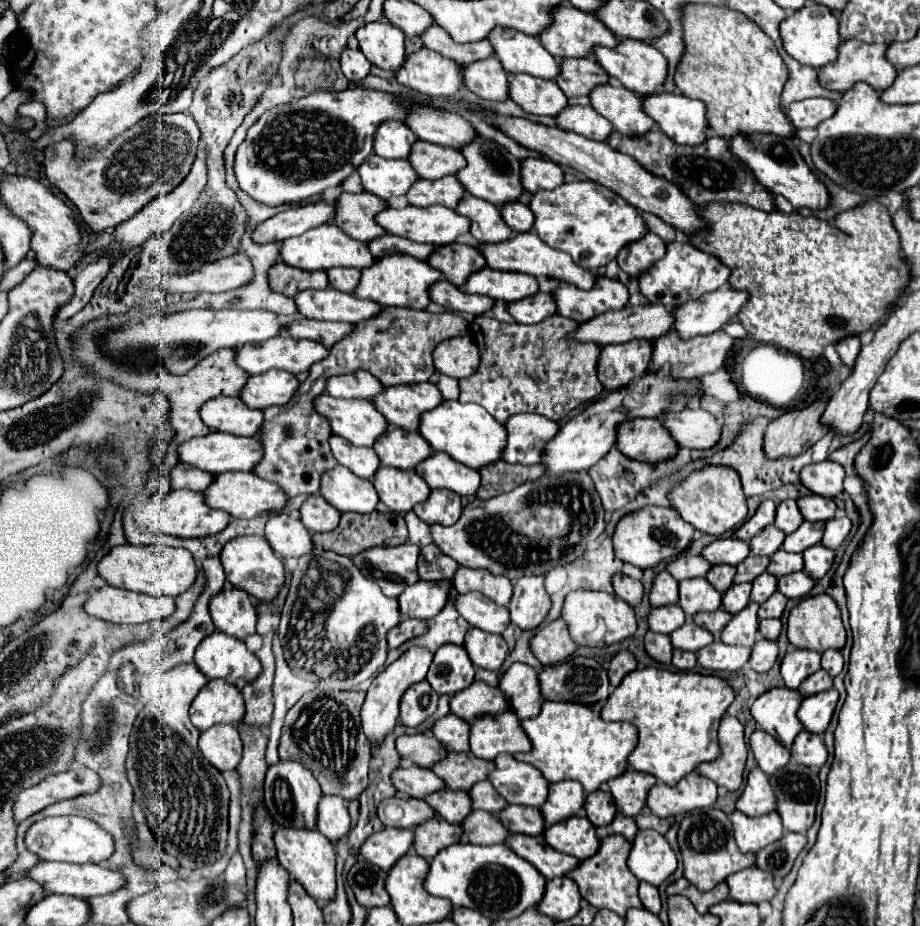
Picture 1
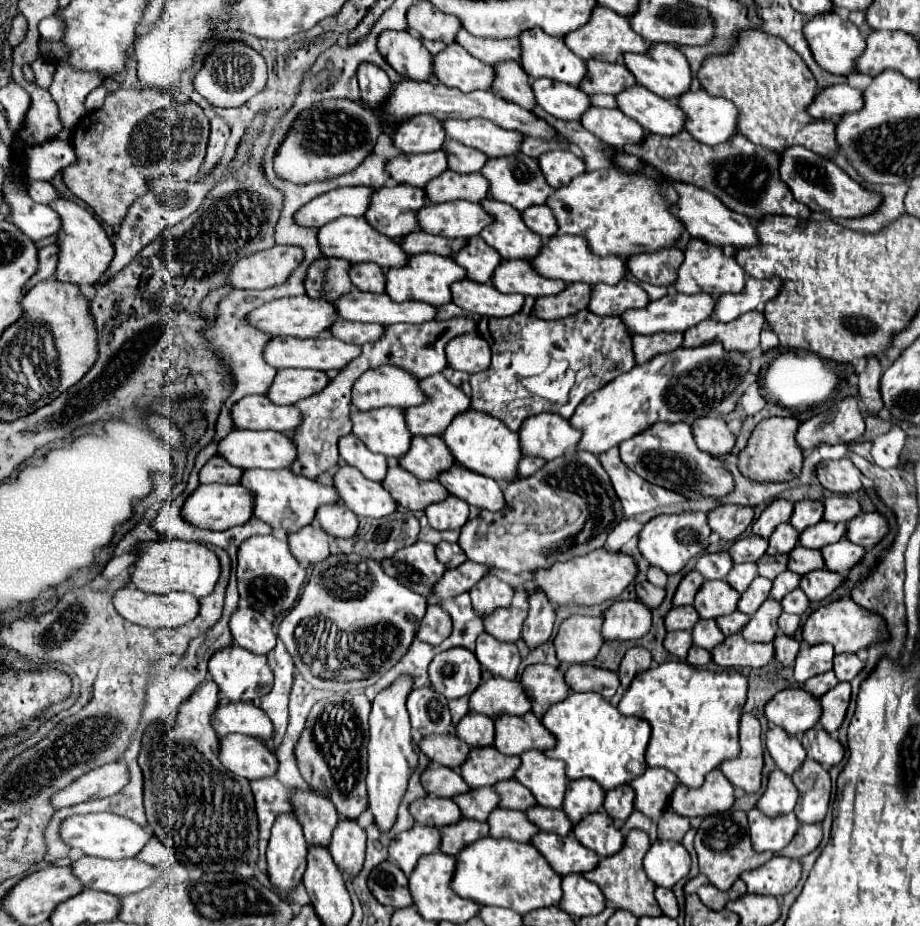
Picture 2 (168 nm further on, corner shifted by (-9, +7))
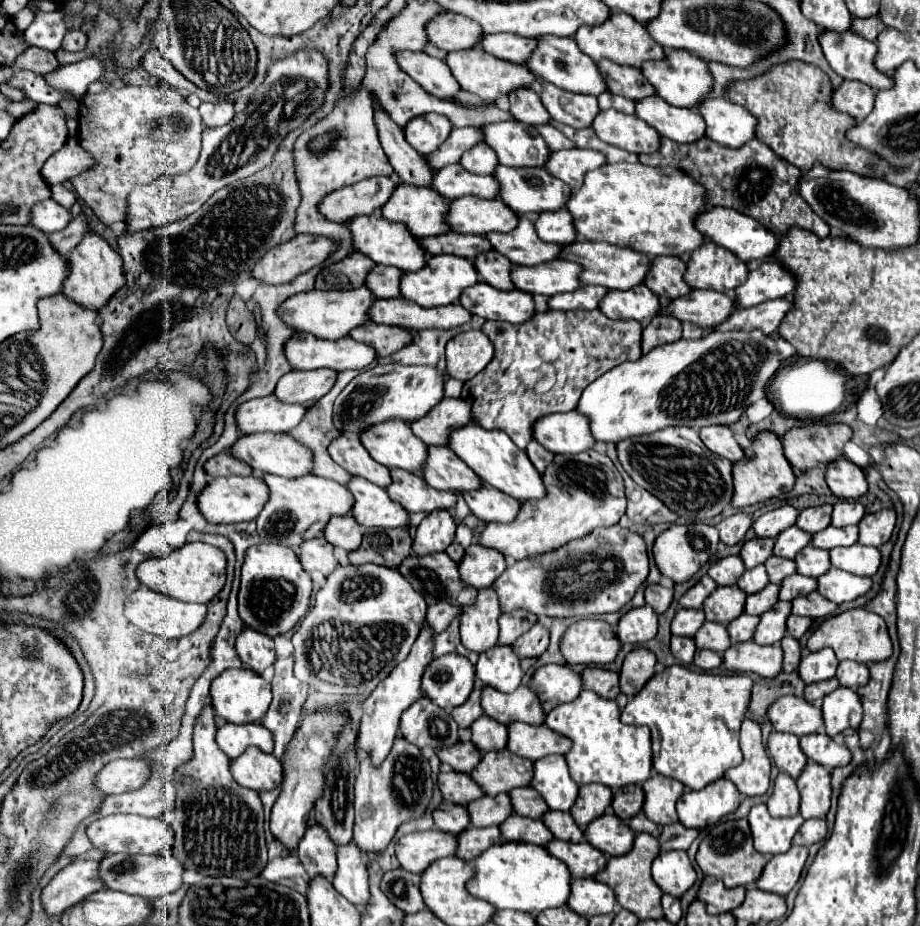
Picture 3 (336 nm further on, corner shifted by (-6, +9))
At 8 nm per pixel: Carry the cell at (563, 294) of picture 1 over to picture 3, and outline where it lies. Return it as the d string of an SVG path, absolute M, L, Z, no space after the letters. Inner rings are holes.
M646 285L632 287L628 291L612 289L600 303L600 311L610 319L652 319L660 311L658 295Z

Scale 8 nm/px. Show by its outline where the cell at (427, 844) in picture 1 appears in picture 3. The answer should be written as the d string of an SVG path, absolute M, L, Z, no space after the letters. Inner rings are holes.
M468 827L462 835L458 835L456 857L464 859L464 861L472 861L480 853L484 853L490 845L496 845L496 843L502 843L502 841L504 839L502 839L498 827L484 827L484 829Z

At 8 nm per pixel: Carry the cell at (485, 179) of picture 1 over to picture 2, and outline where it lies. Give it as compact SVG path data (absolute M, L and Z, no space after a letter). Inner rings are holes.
M525 153L507 155L507 157L491 157L483 165L481 175L489 181L489 195L493 199L497 199L497 201L513 205L517 211L523 211L523 209L527 209L531 205L545 203L547 197L555 191L553 187L547 185L541 169L539 169L539 165L535 163L535 159L531 159Z

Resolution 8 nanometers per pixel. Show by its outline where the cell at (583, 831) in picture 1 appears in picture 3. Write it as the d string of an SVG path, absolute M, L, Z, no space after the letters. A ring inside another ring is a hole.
M604 813L600 819L594 819L586 831L584 831L586 841L600 849L606 855L624 855L632 849L636 833L614 813Z

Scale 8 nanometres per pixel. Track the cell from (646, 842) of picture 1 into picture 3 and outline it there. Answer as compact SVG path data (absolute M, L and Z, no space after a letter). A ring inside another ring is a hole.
M668 851L658 855L652 863L652 877L664 893L678 899L696 883L696 871L684 851Z

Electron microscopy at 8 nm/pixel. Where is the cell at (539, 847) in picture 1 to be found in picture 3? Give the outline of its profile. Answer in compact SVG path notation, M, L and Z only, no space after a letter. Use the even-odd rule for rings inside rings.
M554 839L546 845L546 849L556 859L564 861L574 877L594 877L608 863L606 855L602 851L594 849L588 841L584 841L584 843L566 843L566 841Z

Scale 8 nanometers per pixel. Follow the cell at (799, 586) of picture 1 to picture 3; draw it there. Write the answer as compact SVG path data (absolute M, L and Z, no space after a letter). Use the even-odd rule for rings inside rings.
M830 569L826 575L822 575L822 579L818 579L818 591L834 601L834 603L846 603L846 601L854 601L862 595L866 595L872 587L872 579L870 577L858 577L858 575L850 575L842 569Z

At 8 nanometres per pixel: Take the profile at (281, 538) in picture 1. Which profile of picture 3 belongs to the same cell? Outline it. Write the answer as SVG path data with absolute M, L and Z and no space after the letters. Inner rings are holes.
M324 537L302 543L298 557L306 573L320 573L322 577L328 577L338 567L338 559L334 557L334 547Z

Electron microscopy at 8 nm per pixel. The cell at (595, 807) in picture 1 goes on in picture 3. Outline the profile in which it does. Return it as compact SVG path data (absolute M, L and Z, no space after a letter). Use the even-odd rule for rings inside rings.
M622 787L622 791L614 793L612 809L622 821L630 821L634 815L638 815L642 805L644 805L642 787L640 787L640 799L638 799L638 787Z

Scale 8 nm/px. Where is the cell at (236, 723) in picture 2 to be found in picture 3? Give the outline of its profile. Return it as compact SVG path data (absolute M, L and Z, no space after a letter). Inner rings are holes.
M230 723L222 725L216 735L218 747L230 757L240 757L248 747L258 747L264 753L272 753L272 735L266 731L266 727L232 727Z

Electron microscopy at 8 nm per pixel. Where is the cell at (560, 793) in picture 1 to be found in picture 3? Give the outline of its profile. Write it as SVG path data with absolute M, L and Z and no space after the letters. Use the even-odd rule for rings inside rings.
M590 783L590 787L580 787L580 795L570 813L574 821L582 829L586 829L586 825L592 823L592 819L598 819L606 811L606 807L610 807L610 803L612 791L608 787L602 787L600 783Z

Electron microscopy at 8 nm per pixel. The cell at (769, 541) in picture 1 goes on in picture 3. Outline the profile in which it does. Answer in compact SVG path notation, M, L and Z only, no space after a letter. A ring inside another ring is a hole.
M796 525L782 531L782 535L778 535L776 545L774 545L774 555L778 557L786 557L786 559L794 559L808 543L810 543L812 535L798 529Z

